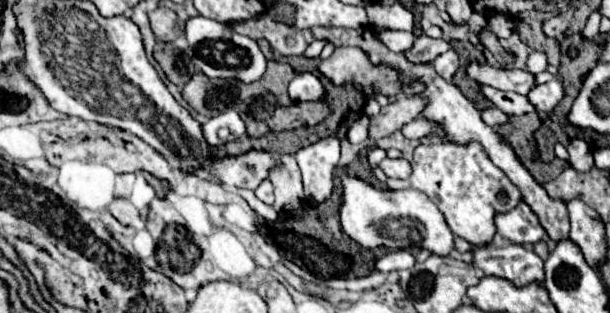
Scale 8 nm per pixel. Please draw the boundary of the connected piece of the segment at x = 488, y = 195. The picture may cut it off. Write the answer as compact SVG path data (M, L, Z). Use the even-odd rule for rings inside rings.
M443 140L441 144L421 144L415 148L411 168L413 172L409 178L405 180L389 178L387 186L417 188L425 192L445 214L445 220L453 230L453 234L465 238L473 246L491 244L495 236L495 214L505 214L521 202L521 192L517 190L517 186L513 186L513 182L505 176L505 172L489 160L479 142L455 144ZM501 190L505 190L509 196L505 204L499 202Z

